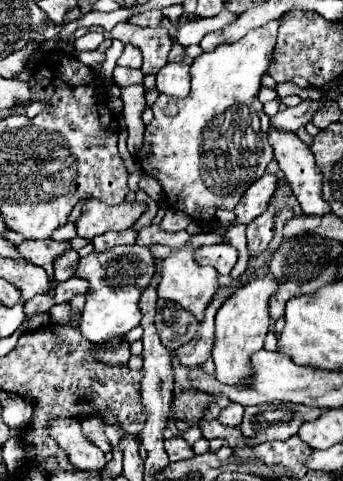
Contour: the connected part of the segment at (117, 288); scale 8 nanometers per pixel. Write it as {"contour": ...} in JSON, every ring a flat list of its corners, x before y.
{"contour":[[123,244,105,252,91,252,89,256,81,258,75,268,75,276,89,282,87,302,79,324,81,334,93,344,101,344,113,336,125,336,129,330,139,326,143,318,139,298,143,294,143,288,151,284,153,274,155,258,151,256,147,246,139,244]]}

